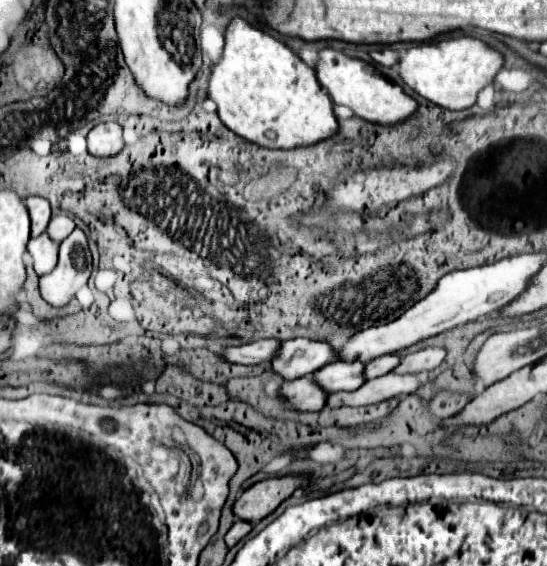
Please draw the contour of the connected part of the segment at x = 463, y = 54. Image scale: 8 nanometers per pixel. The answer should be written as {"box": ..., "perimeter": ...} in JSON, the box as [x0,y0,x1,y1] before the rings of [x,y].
{"box":[398,36,504,110],"perimeter":[[[458,36],[442,42],[424,42],[400,56],[398,72],[402,80],[422,98],[446,110],[466,110],[476,104],[482,88],[490,86],[504,66],[504,56],[486,42],[472,36]]]}

